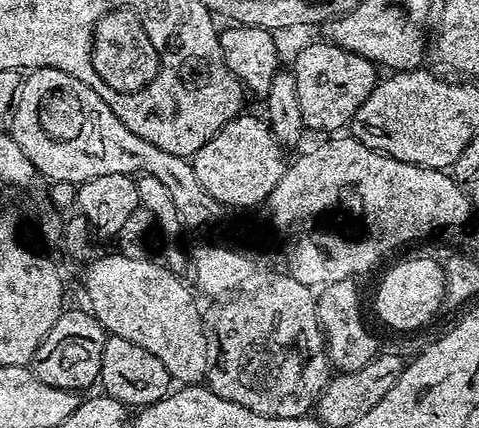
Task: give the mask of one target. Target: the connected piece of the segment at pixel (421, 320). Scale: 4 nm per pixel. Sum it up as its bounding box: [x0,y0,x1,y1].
[374,256,446,332]

